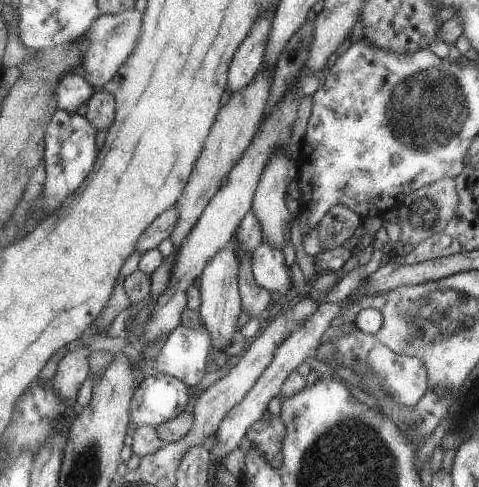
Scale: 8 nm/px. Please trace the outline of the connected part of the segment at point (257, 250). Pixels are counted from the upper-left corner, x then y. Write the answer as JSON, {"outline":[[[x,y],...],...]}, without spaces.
{"outline":[[[262,240],[254,248],[250,258],[254,281],[270,293],[289,296],[291,288],[290,272],[283,264],[283,253]]]}

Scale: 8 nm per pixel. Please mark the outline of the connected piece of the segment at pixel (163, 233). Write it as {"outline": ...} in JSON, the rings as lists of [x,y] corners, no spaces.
{"outline":[[[173,204],[157,215],[149,226],[141,233],[136,242],[136,250],[140,256],[149,249],[155,249],[157,244],[167,238],[173,230],[178,215],[178,206]]]}

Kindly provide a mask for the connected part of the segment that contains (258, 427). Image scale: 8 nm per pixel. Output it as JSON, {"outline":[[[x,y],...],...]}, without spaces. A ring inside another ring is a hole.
{"outline":[[[271,415],[269,420],[260,418],[252,422],[245,436],[250,440],[251,447],[255,447],[262,454],[267,464],[278,466],[282,460],[284,433],[284,424],[280,417]]]}

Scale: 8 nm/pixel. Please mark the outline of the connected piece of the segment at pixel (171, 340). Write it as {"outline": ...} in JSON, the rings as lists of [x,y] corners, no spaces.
{"outline":[[[177,325],[165,338],[151,361],[155,373],[163,373],[194,387],[205,374],[205,363],[211,348],[210,336],[202,328]]]}

